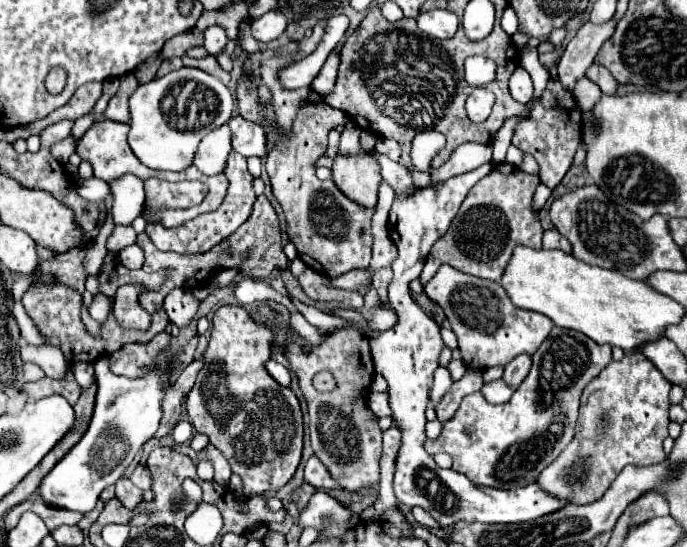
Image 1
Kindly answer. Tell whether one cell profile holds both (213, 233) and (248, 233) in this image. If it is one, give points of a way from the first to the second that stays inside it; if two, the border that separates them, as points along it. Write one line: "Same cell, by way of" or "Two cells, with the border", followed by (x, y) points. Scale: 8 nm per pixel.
Two cells, with the border (145, 231), (153, 241), (153, 244), (163, 252), (205, 253), (212, 250), (217, 244), (220, 244), (227, 236), (233, 235), (251, 217), (256, 196)

